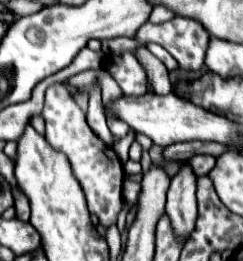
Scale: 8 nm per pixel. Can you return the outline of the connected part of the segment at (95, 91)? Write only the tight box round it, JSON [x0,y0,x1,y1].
[86,86,114,146]

